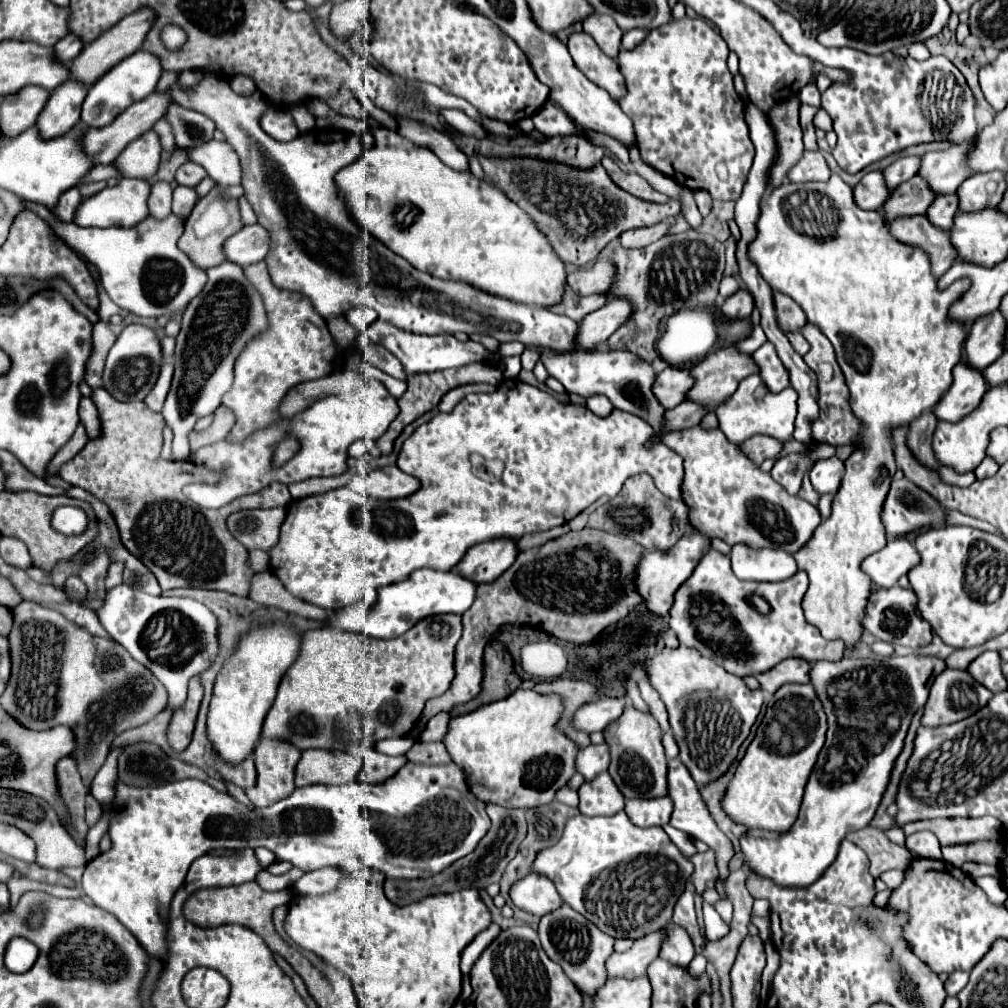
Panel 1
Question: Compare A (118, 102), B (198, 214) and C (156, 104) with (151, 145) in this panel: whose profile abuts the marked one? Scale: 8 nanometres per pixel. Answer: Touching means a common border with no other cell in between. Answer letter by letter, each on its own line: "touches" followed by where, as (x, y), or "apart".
A: apart
B: apart
C: touches (130, 142)

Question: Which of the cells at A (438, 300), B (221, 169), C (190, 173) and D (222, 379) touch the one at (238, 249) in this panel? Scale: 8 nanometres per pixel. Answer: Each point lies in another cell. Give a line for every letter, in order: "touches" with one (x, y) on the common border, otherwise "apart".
A: touches (268, 236)
B: apart
C: apart
D: touches (235, 263)

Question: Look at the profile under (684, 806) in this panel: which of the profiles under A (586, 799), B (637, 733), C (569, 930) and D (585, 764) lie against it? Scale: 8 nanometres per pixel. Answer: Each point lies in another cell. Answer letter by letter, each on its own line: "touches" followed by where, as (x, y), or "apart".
A: apart
B: touches (666, 778)
C: apart
D: apart

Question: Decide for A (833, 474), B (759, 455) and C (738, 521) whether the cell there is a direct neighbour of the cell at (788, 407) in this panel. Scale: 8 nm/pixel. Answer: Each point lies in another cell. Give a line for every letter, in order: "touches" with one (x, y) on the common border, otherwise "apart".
A: apart
B: touches (763, 434)
C: touches (726, 437)

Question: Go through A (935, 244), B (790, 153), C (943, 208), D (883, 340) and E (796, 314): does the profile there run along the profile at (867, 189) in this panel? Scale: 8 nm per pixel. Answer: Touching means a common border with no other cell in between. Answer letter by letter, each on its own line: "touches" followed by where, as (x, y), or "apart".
A: apart
B: apart
C: apart
D: touches (859, 206)
E: apart

